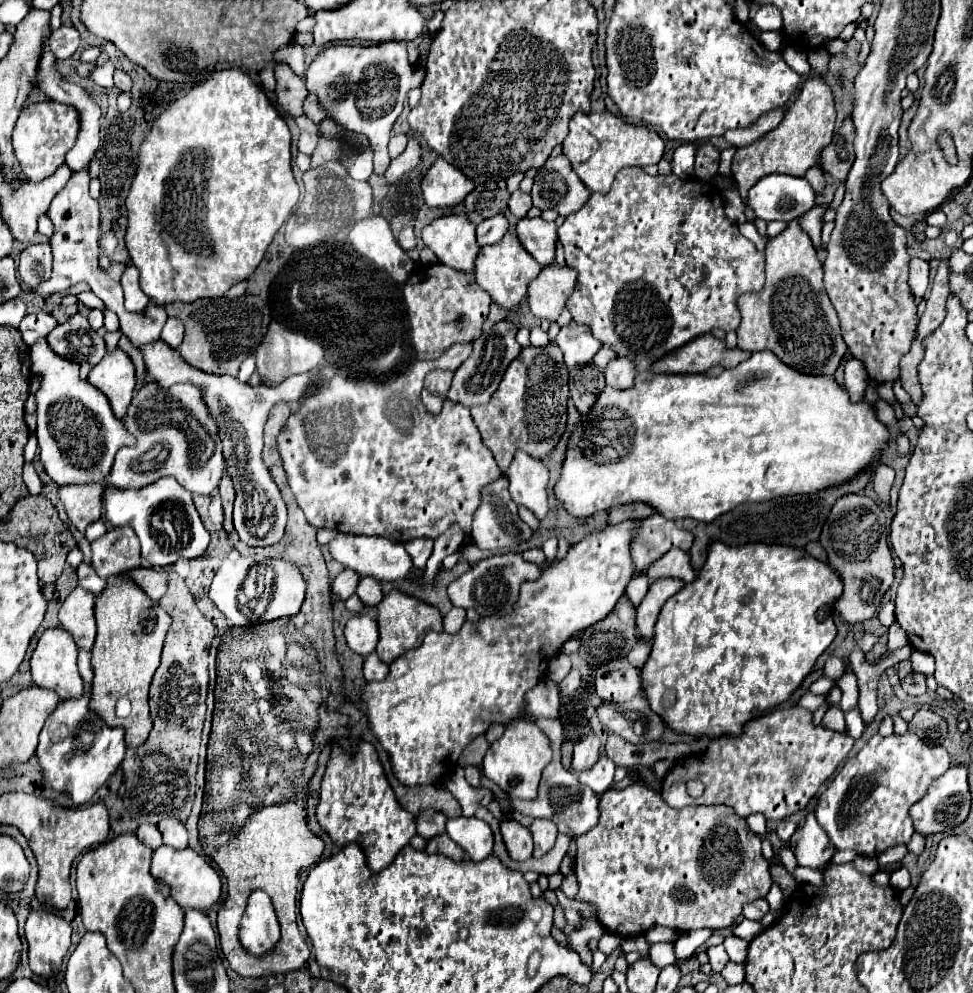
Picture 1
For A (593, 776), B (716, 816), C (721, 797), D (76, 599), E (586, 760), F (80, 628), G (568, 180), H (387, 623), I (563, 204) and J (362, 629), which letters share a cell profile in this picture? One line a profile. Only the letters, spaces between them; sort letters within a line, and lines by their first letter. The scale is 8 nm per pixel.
A
B
C
D F
E
G I
H
J

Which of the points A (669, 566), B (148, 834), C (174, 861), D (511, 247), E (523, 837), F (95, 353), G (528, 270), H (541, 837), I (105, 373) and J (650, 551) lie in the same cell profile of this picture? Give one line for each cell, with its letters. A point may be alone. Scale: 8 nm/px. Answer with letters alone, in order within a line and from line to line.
A
B
C
D G
E
F
H
I
J

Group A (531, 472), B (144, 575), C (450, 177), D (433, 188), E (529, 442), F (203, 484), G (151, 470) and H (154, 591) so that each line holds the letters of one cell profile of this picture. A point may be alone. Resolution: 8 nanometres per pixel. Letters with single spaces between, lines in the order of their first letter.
A
B H
C D
E
F G

